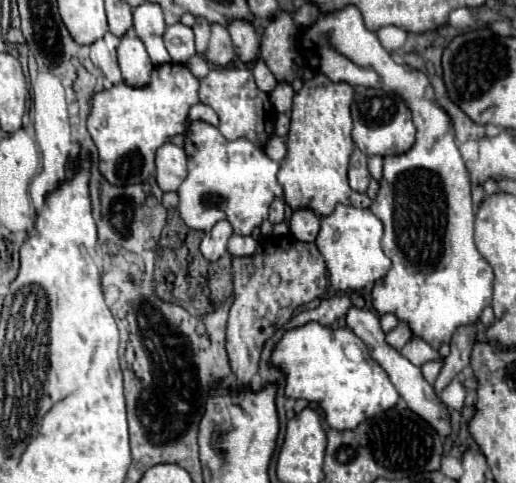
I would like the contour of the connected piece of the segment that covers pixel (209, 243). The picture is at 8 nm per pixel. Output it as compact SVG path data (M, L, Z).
M219 220L211 232L205 234L205 238L201 240L201 254L209 260L215 262L219 260L225 252L227 252L227 240L233 234L233 228L227 220Z

